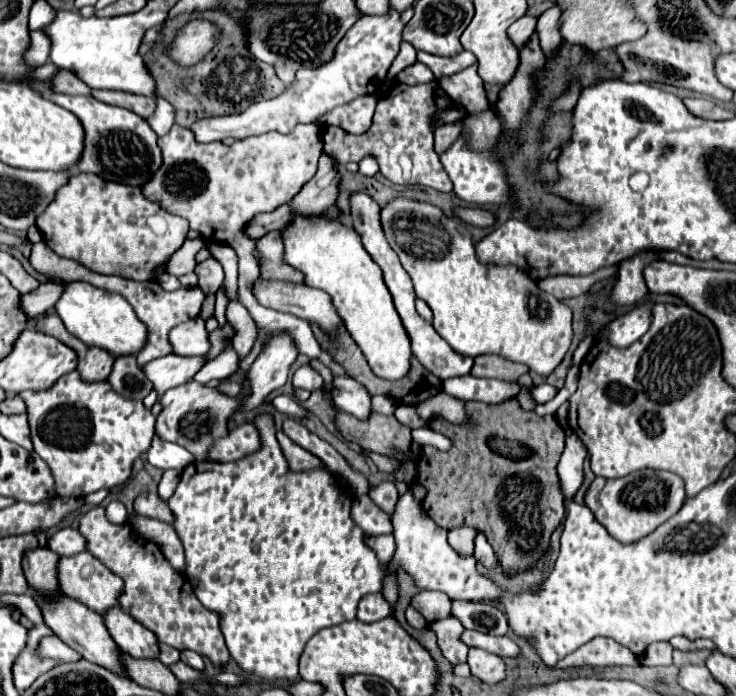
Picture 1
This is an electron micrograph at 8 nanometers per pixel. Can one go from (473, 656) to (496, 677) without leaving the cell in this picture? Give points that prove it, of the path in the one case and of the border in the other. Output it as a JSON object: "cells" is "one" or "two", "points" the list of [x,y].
{"cells":"one","points":[[492,677]]}

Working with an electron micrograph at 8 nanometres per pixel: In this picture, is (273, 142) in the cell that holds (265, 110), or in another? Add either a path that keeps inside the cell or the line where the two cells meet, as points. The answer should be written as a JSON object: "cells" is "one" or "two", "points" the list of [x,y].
{"cells":"two","points":[[236,140],[247,139],[248,137],[263,135],[272,131],[286,134],[290,133],[293,128],[296,128],[296,125],[315,122]]}

